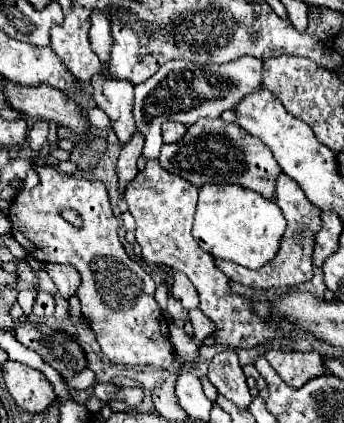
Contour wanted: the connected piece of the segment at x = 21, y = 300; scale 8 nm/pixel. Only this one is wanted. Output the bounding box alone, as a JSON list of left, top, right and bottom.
[18,288,38,316]

